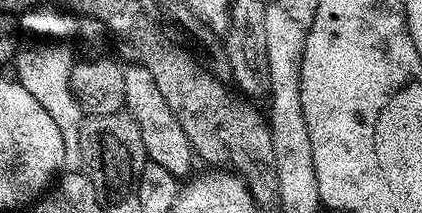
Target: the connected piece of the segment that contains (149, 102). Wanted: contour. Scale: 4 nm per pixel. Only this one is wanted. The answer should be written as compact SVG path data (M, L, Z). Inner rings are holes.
M127 65L124 69L124 96L125 113L140 128L147 159L160 164L160 168L168 168L168 172L172 172L176 179L189 179L190 169L193 168L196 158L194 149L190 147L188 136L184 136L184 128L180 128L180 120L172 116L172 108L168 108L164 96L160 96L160 88L156 88L156 80L152 80L152 74L142 66Z

